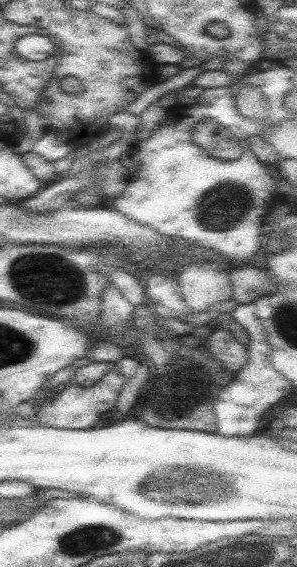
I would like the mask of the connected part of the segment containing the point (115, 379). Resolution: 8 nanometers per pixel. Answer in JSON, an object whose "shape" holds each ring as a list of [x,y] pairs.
{"shape":[[[120,373],[107,374],[97,384],[82,388],[68,388],[56,395],[57,398],[45,406],[39,408],[39,418],[41,422],[48,427],[83,430],[95,426],[95,422],[99,420],[99,416],[107,410],[115,408],[117,396],[121,394],[125,384],[128,382],[127,378]]]}

